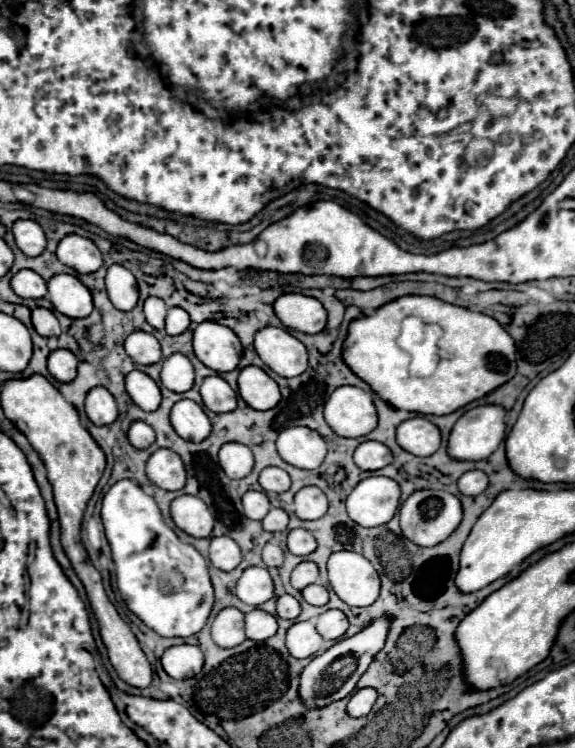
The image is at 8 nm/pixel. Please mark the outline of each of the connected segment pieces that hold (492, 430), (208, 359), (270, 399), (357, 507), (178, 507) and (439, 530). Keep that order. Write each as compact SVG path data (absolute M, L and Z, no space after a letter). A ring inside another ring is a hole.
M477 406L465 412L453 426L447 452L453 460L483 460L505 438L505 410L501 406Z
M201 322L193 332L195 356L215 372L231 372L237 368L243 346L227 326L217 322Z
M247 366L241 370L239 394L255 410L271 410L281 400L277 382L257 366Z
M387 476L361 480L347 498L347 514L361 526L387 524L399 508L399 486Z
M183 494L171 502L171 516L177 528L187 532L193 538L209 538L215 518L197 496Z
M417 490L399 508L401 532L417 546L435 546L449 538L461 522L461 502L457 496L443 490Z

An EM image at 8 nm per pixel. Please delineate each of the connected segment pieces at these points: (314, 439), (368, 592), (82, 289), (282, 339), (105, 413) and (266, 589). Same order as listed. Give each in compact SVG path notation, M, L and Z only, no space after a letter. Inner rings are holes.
M285 428L277 438L279 456L291 466L313 470L319 468L327 454L325 440L311 428Z
M349 550L333 552L327 572L331 588L349 606L371 606L379 598L379 574L365 556Z
M57 274L49 280L47 300L57 312L69 318L87 318L93 310L93 298L89 288L71 274Z
M267 326L255 334L259 358L279 376L293 378L307 370L307 348L283 328Z
M93 388L85 400L85 412L95 426L107 426L117 418L117 402L105 388Z
M247 568L237 582L237 598L245 604L261 606L273 596L273 580L267 568Z

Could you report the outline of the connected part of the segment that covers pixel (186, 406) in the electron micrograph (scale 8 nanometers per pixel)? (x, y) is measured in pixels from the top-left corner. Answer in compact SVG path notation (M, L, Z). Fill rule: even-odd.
M179 400L171 408L171 426L183 440L189 442L201 442L211 432L211 422L207 414L193 400Z

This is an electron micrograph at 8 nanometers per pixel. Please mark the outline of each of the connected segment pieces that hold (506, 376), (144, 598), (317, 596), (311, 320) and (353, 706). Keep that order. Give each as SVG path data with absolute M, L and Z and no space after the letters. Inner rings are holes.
M401 296L381 306L373 316L361 316L353 320L349 326L343 354L345 354L345 364L363 382L367 382L381 400L385 400L393 408L399 408L405 412L417 412L425 416L451 414L475 400L481 400L485 394L509 382L517 372L515 342L495 318L441 302L431 296Z
M131 480L111 486L103 498L101 518L113 552L117 588L129 610L159 636L187 638L197 634L213 608L213 586L205 558L191 544L179 540L163 522L155 500Z
M309 584L307 588L303 588L301 590L301 594L303 594L303 598L309 602L309 604L313 604L313 606L325 606L327 602L329 602L329 592L327 592L327 588L325 586L321 586L321 584Z
M283 294L273 304L277 318L291 330L319 334L327 324L327 310L317 298L303 294Z
M361 688L361 690L357 690L357 692L351 696L351 700L349 700L349 704L347 704L347 714L349 714L351 718L367 716L367 714L371 712L375 700L377 700L377 692L375 692L375 690Z

